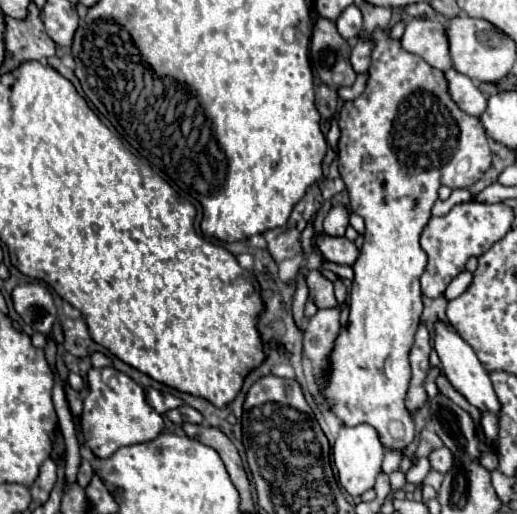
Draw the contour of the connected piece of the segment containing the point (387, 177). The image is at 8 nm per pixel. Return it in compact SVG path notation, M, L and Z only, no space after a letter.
M376 30L372 32L372 40L376 42L374 52L372 52L372 64L370 64L370 78L366 84L366 90L356 98L356 100L348 100L344 102L342 110L340 110L340 120L338 120L338 128L340 128L340 140L338 140L338 170L340 176L346 184L346 190L350 194L350 210L354 214L360 214L366 222L366 234L364 234L364 244L360 250L360 258L356 260L354 268L354 282L352 282L352 290L350 290L350 318L348 324L340 330L340 334L336 336L336 346L332 348L330 354L330 362L328 362L328 378L324 378L324 382L318 380L318 390L320 390L320 398L324 400L326 406L330 406L330 410L342 420L344 426L358 426L358 424L370 424L376 432L378 438L382 442L382 446L390 452L390 450L404 450L408 444L412 444L416 430L414 430L414 420L412 414L408 412L408 408L404 406L404 398L408 394L408 386L410 386L410 378L412 378L412 370L410 370L410 350L414 344L414 334L416 328L420 324L420 314L422 314L422 292L420 292L420 276L424 272L426 266L426 254L420 248L418 240L420 234L424 230L424 226L430 220L430 208L438 198L438 188L442 184L446 184L448 188L470 188L490 166L490 148L488 148L488 140L486 140L486 132L484 126L478 118L464 114L456 102L450 98L448 94L448 82L444 78L444 72L432 68L430 64L426 64L420 56L410 54L406 50L402 50L398 40L390 40L386 30Z

